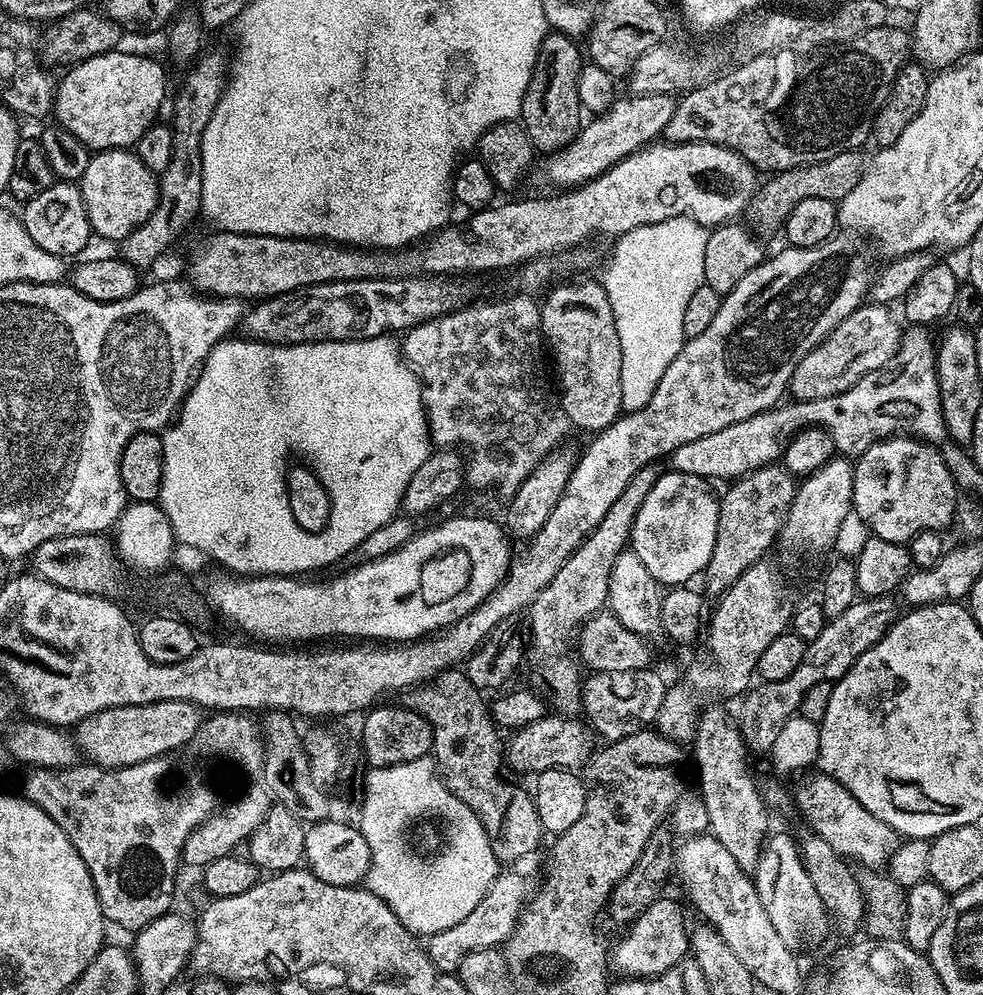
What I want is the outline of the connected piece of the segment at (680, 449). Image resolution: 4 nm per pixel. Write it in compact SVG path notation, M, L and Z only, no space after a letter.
M924 326L905 327L900 338L900 349L890 358L890 362L886 362L886 366L878 366L878 370L870 370L858 378L850 390L842 390L842 394L817 400L781 402L742 422L714 430L714 434L706 434L706 438L694 438L694 442L678 446L670 457L671 471L686 472L713 481L732 482L747 472L777 463L793 436L809 426L824 428L836 443L837 453L849 458L859 457L877 440L897 434L943 445L948 440L948 431L942 418L938 394L936 346L934 336L926 329Z

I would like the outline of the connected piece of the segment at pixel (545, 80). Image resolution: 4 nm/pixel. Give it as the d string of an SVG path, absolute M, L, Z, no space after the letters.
M549 31L536 51L536 61L522 98L520 120L524 132L537 153L547 154L565 148L582 127L582 109L578 98L578 74L582 67L582 48L565 32Z

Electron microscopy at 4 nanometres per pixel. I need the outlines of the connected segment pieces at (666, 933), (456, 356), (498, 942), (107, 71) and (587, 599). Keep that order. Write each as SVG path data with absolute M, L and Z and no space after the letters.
M667 894L657 898L637 920L632 921L628 932L611 951L610 964L624 978L651 978L666 974L689 955L689 929L684 928L684 908Z
M520 295L524 296L500 296L497 300L484 300L481 304L470 305L469 308L461 306L453 311L445 312L443 316L435 316L433 320L423 320L421 324L415 324L402 336L403 359L408 361L408 365L420 379L422 402L424 413L428 419L428 434L431 443L436 446L455 446L466 453L464 479L469 489L472 487L477 488L480 492L492 492L497 488L504 498L510 498L516 493L520 483L535 470L543 456L557 451L563 445L560 443L563 442L568 428L570 429L569 418L560 404L557 389L550 379L550 364L546 359L546 345L540 330L540 304L528 297L531 295Z
M516 870L501 871L490 886L490 890L486 890L482 902L478 902L478 906L474 906L474 910L470 910L470 914L466 914L466 918L458 922L458 926L450 926L450 930L442 930L438 934L427 937L426 951L430 962L434 962L438 970L459 973L462 960L468 954L474 954L474 950L500 948L512 935L520 915L534 892L534 884L531 884L526 877L512 871Z
M107 52L73 64L54 88L54 116L59 127L70 130L90 150L106 152L110 148L131 149L146 134L150 125L157 123L160 107L164 104L164 68L148 56L135 56L132 52Z
M656 462L647 464L642 466L642 470L638 470L634 474L634 478L630 478L626 490L622 490L622 494L618 494L617 500L610 505L610 510L606 510L606 518L602 518L602 522L598 522L596 529L584 537L583 542L572 552L572 556L566 558L562 570L558 570L558 574L554 574L548 587L543 588L536 595L535 602L530 605L532 640L530 636L530 647L526 652L526 664L527 666L529 664L544 679L545 686L552 691L552 696L556 699L557 706L560 707L557 709L572 710L568 708L574 707L575 704L577 707L581 703L582 675L580 676L580 672L582 673L582 664L574 651L574 641L579 637L584 623L608 603L610 570L614 566L618 554L629 547L632 527L638 518L638 510L642 510L642 502L646 502L646 494L650 494L650 490L654 490L654 482L658 482L658 478L662 474L660 466Z

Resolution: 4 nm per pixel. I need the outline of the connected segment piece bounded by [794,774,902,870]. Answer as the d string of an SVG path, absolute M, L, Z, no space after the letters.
M823 774L808 776L800 784L800 789L795 789L794 804L800 807L800 816L805 820L811 831L817 832L838 855L843 856L849 862L857 860L860 866L868 870L880 870L887 865L888 860L894 854L894 850L902 843L900 833L895 832L882 818L874 818L846 786L842 786L834 778Z

